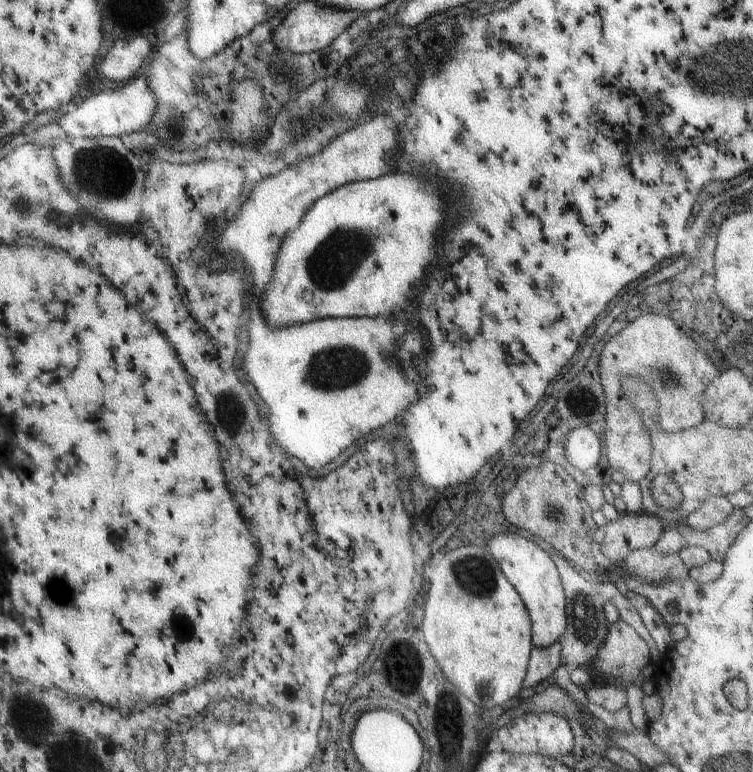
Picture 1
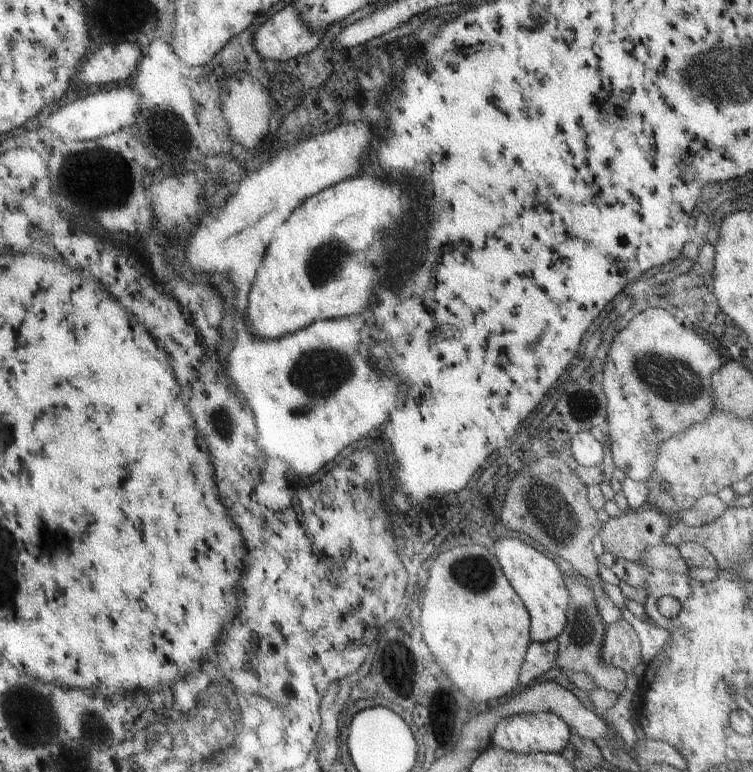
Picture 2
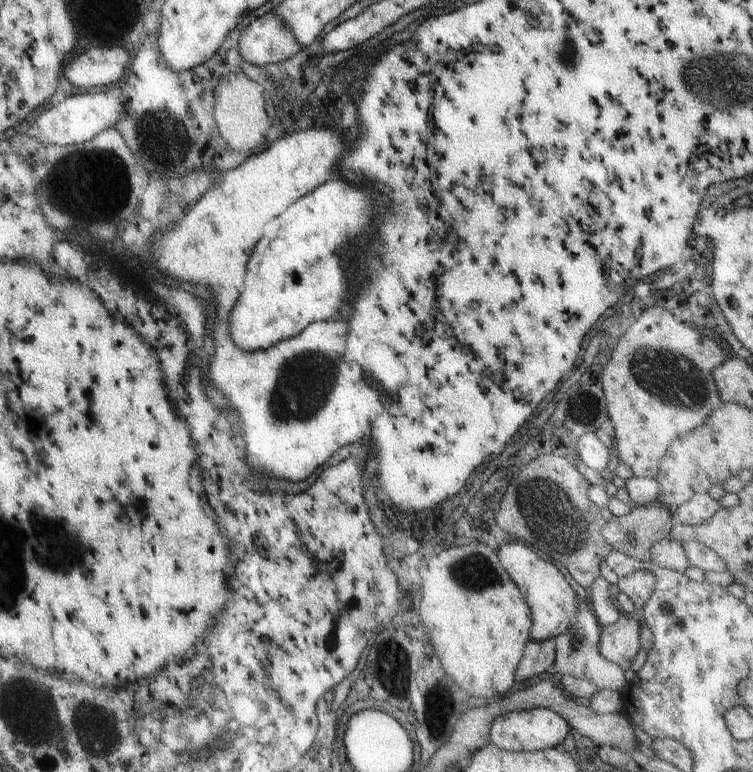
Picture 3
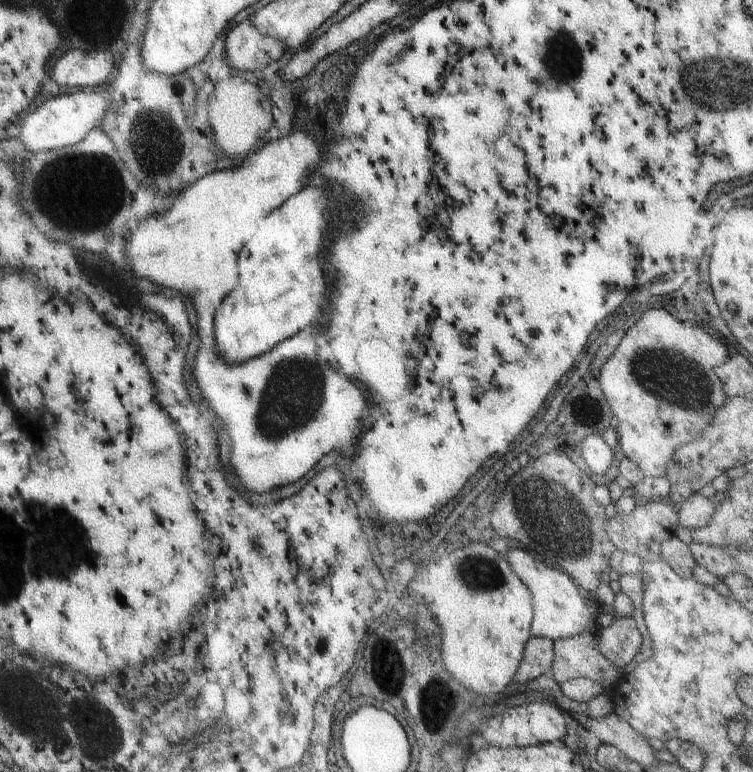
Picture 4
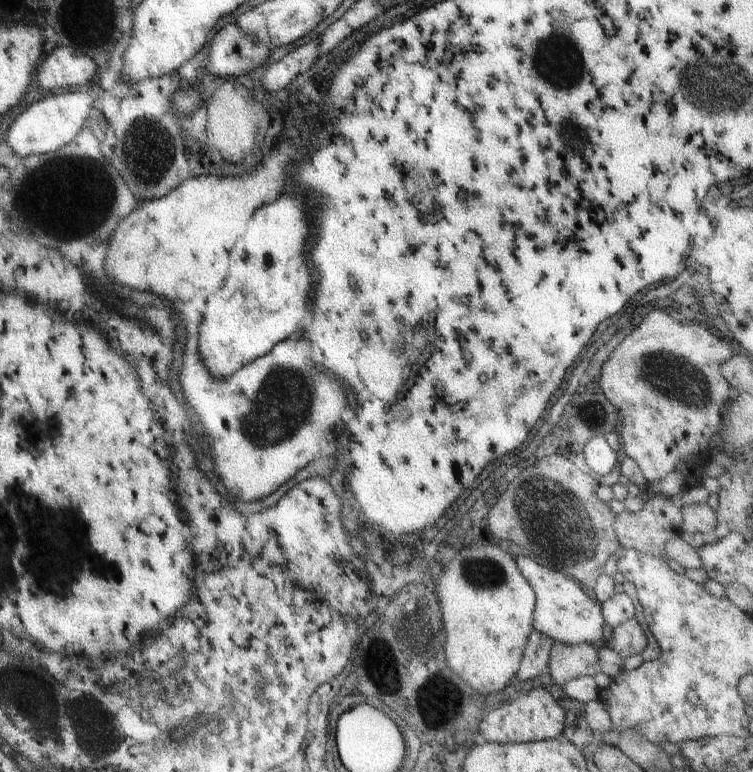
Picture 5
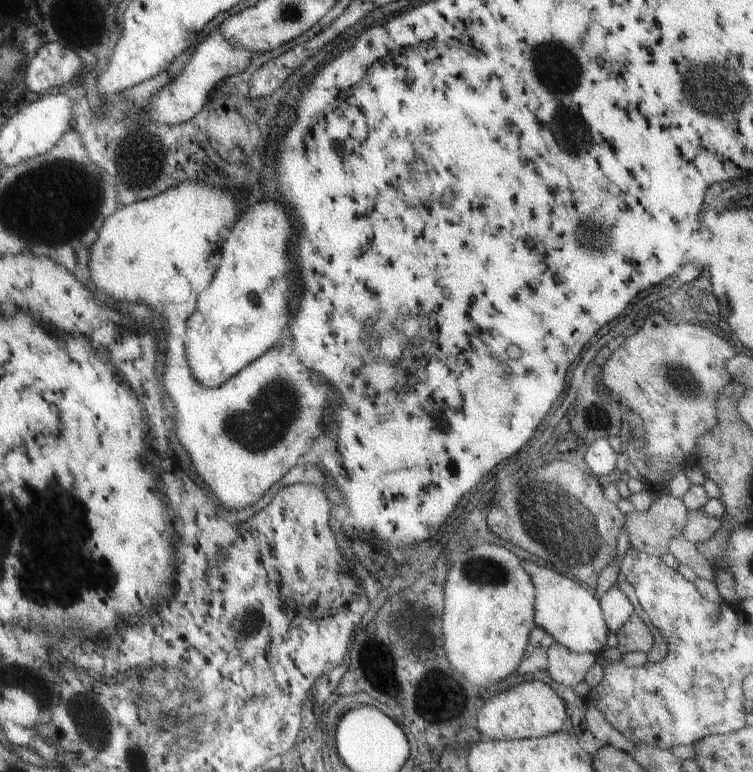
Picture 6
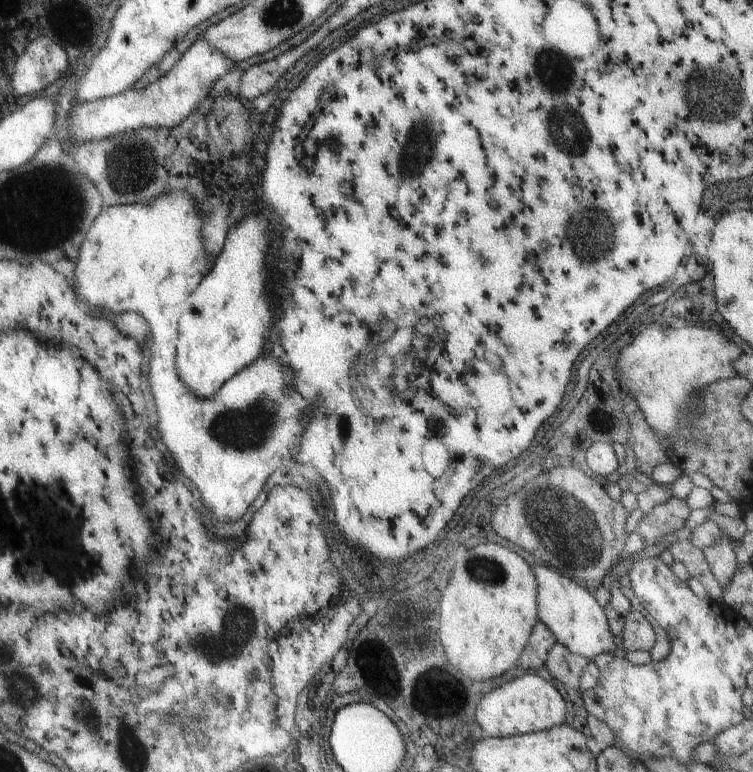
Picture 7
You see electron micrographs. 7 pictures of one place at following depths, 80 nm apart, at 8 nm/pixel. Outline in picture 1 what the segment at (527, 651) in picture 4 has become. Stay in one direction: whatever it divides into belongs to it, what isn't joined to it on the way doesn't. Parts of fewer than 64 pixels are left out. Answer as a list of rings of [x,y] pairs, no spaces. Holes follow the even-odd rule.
[[[557,641],[548,647],[531,647],[522,687],[536,689],[538,683],[551,675],[559,664],[561,664],[560,648]]]

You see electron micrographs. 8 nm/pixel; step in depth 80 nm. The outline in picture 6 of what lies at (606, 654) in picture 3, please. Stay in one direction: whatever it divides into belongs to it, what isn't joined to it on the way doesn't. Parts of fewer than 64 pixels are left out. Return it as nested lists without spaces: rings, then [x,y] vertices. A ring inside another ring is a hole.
[[[632,613],[627,621],[619,628],[617,637],[617,649],[622,654],[632,651],[641,653],[650,650],[653,643],[653,636],[649,632],[649,628],[641,622],[637,614]]]

